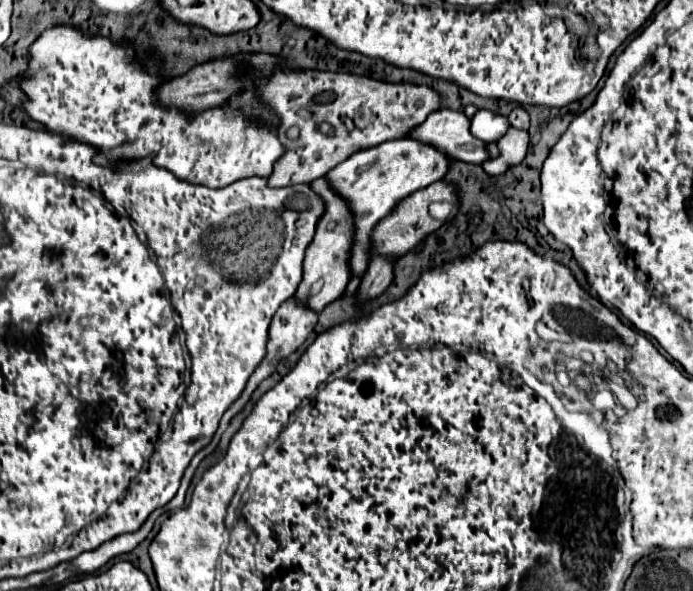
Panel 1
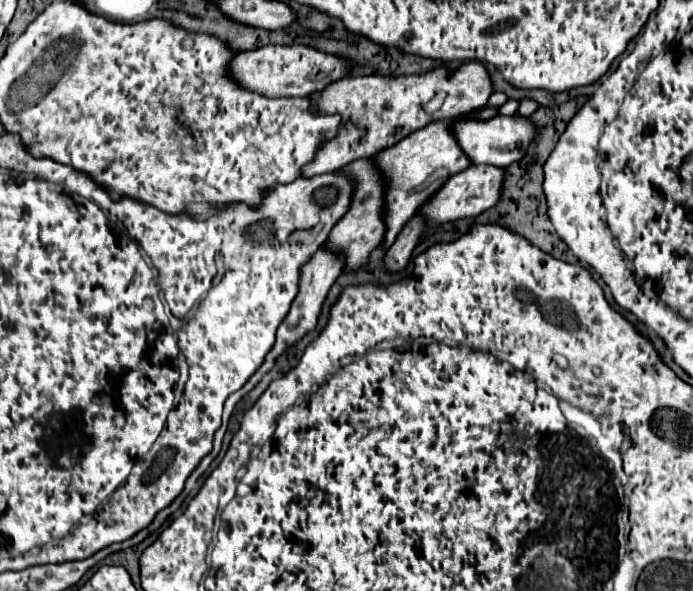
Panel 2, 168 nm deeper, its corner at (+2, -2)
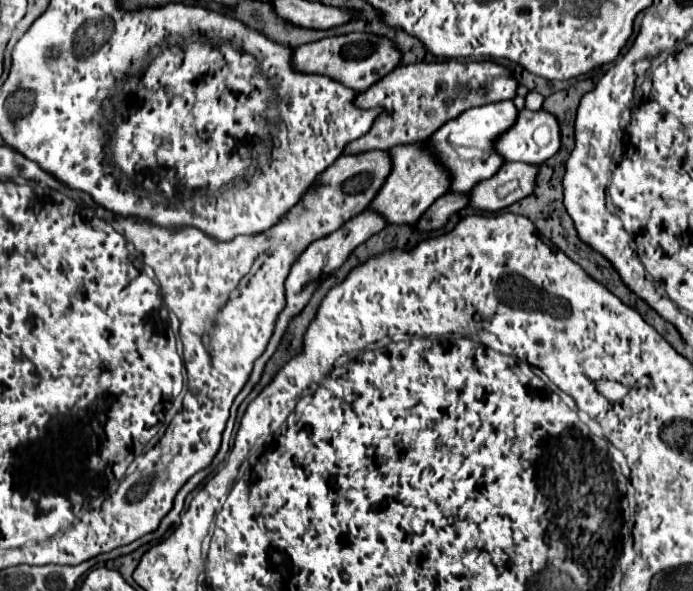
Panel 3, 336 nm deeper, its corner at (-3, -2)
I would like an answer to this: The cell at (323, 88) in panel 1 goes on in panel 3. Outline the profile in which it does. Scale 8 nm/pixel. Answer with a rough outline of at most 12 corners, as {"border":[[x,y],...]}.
{"border":[[492,61],[400,65],[356,97],[384,107],[344,153],[426,141],[466,109],[514,99]]}

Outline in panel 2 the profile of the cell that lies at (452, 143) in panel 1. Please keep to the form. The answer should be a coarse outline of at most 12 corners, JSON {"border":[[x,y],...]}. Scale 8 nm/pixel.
{"border":[[527,117],[455,119],[473,165],[507,167],[535,137]]}

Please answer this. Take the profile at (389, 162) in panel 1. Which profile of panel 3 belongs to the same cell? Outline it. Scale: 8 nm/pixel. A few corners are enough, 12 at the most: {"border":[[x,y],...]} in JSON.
{"border":[[512,101],[472,107],[442,125],[430,149],[468,193],[504,157],[496,141],[516,123]]}

